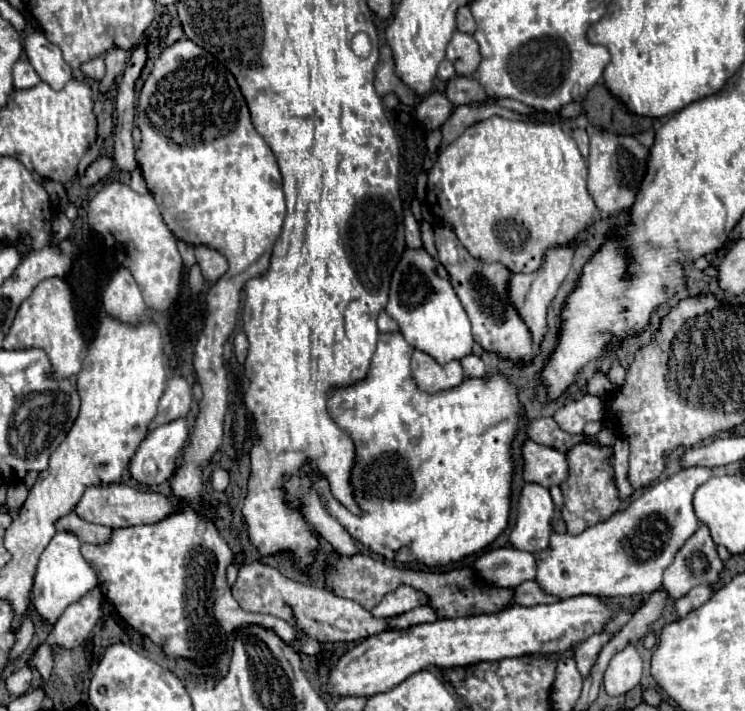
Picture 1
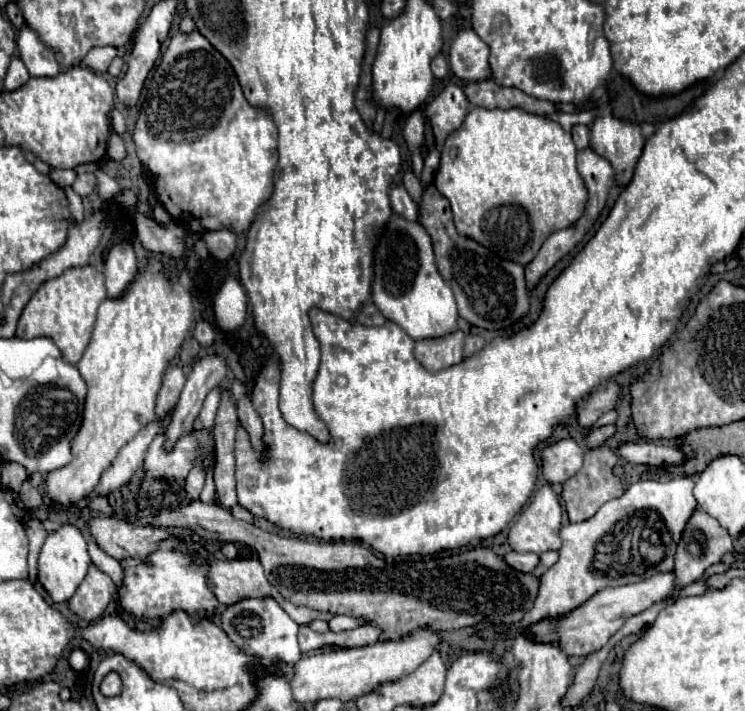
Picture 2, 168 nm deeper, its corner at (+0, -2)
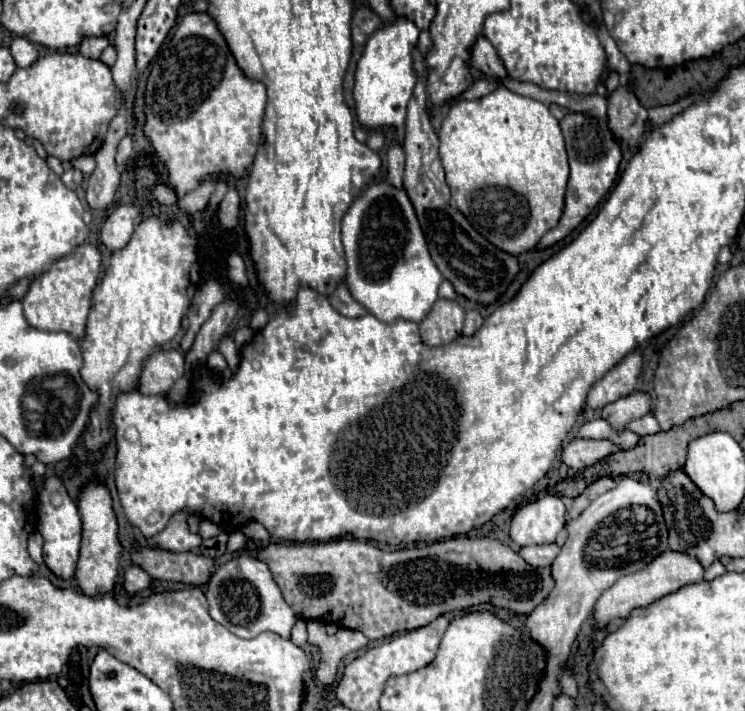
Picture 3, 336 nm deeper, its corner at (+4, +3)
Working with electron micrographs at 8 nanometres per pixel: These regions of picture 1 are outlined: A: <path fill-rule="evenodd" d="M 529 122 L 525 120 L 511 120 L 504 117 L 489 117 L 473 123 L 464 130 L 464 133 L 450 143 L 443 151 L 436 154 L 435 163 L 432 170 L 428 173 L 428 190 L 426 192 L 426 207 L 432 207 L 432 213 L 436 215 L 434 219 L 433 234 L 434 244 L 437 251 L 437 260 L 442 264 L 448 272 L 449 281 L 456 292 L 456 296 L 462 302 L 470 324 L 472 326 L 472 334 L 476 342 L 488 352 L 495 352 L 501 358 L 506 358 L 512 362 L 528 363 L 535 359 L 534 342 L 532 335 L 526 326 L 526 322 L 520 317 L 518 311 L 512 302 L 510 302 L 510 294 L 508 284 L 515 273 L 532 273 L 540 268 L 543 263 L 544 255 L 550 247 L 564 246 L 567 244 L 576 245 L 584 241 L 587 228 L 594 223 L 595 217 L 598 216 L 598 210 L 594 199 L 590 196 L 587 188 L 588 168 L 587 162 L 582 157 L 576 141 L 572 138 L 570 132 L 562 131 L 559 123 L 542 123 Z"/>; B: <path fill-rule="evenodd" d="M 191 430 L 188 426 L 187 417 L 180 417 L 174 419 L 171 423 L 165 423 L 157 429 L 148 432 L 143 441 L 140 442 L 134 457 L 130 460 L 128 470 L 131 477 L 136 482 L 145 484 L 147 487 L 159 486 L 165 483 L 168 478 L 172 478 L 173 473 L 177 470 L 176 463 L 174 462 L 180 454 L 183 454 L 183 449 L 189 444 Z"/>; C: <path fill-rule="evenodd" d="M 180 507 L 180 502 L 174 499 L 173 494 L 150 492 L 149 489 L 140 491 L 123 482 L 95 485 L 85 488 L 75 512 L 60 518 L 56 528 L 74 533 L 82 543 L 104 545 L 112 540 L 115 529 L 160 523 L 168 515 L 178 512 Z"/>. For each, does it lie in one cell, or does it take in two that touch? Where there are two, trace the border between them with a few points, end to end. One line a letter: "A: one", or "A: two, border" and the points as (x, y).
A: two, border (436, 220), (447, 221), (459, 242), (471, 254), (486, 262), (501, 262), (512, 274)
B: one
C: two, border (75, 511), (85, 520), (111, 526), (114, 529)

